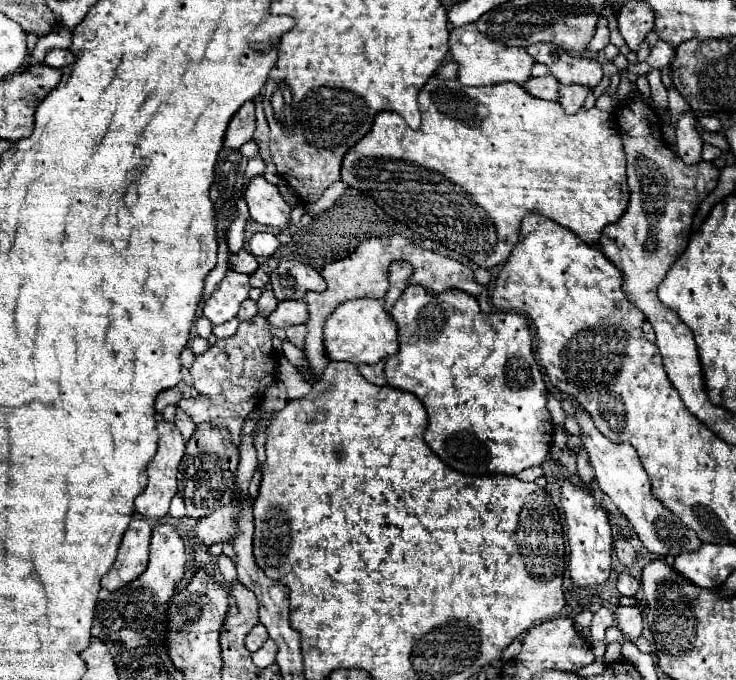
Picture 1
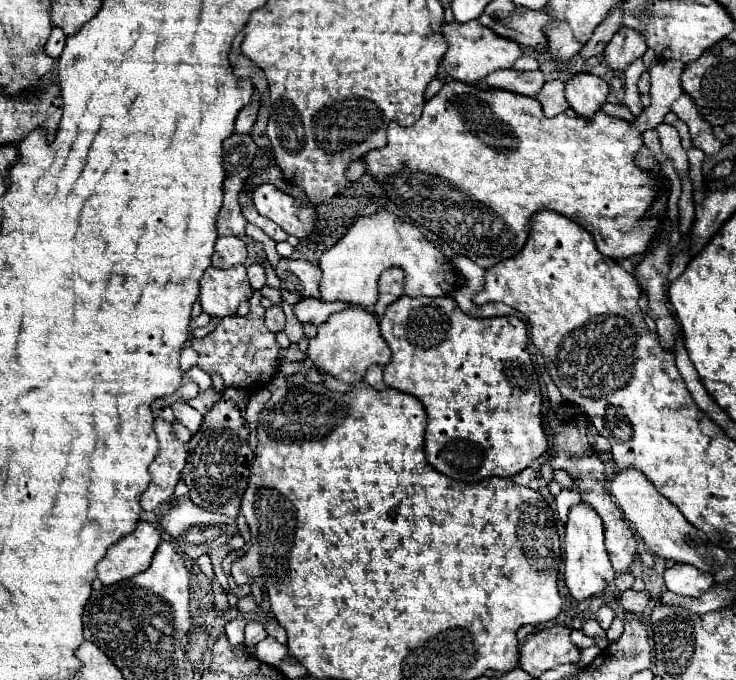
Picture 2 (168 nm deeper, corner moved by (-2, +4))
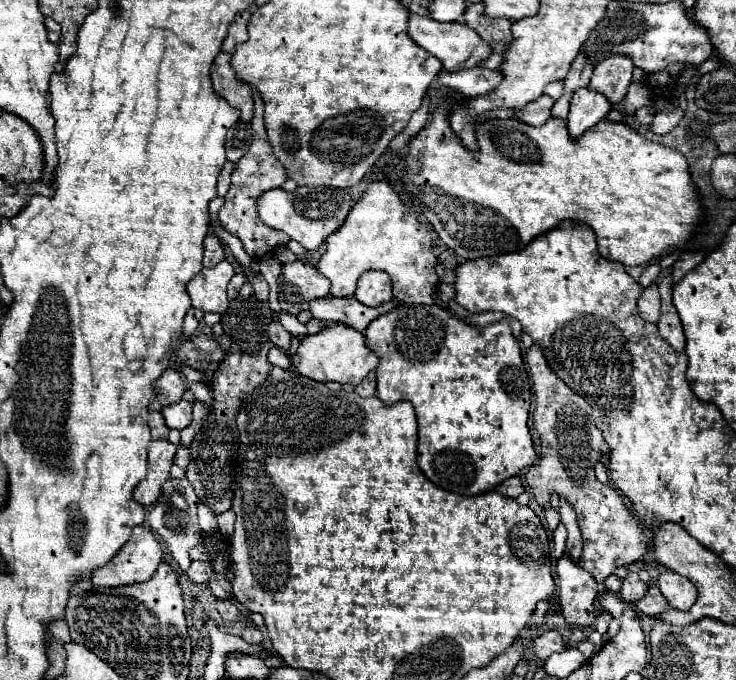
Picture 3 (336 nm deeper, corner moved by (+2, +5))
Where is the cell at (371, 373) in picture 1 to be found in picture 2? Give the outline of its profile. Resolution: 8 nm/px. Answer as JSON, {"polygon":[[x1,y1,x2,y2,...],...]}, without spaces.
{"polygon":[[371,365,365,373,365,379,363,379,369,387,373,387,375,391,383,391,385,389,385,383,383,383,383,367,381,365]]}

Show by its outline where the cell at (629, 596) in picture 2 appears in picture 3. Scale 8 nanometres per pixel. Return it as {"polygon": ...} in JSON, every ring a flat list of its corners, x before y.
{"polygon":[[629,572,619,590,619,598,625,602,637,602,641,600,641,596,645,596,645,592,647,592,647,584,641,582,635,572]]}

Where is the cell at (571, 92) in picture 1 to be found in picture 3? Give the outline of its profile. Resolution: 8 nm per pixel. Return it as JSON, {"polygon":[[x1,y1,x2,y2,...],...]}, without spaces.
{"polygon":[[543,94,537,100,529,102,525,108,521,108,521,112,517,112,515,118,525,124,531,124,531,126,543,126,551,118,553,104,555,104,555,100]]}

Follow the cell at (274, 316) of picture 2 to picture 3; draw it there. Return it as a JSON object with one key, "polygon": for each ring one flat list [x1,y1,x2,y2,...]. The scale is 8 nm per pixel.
{"polygon":[[273,320,269,326,267,326,267,334,271,338,273,344,277,344,281,350,289,350,289,342,291,342,291,334,279,324,279,320]]}

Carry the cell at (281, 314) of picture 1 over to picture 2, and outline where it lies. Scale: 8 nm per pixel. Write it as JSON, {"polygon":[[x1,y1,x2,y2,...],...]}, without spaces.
{"polygon":[[303,299,303,301,299,301,295,307,293,307,293,311,295,311,295,315,297,315,297,319,301,321,301,323,315,323,315,325,323,325,323,321,331,315,331,313,335,313,335,311,343,311,343,309,347,309,347,307,351,307,351,305,345,305,345,303,323,303,323,301,319,301,319,299]]}

